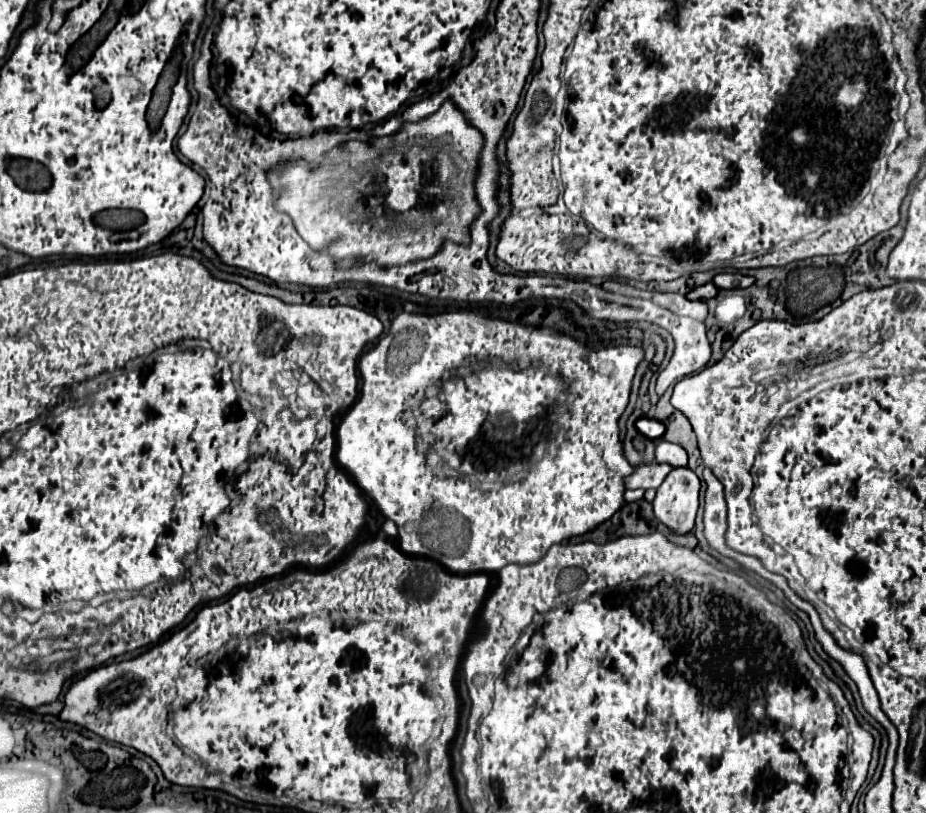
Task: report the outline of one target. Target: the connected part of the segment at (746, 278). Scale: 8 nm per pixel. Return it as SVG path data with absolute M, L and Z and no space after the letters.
M718 273L714 275L712 283L718 289L736 289L736 287L750 287L754 283L754 277L750 275L742 275L742 273Z

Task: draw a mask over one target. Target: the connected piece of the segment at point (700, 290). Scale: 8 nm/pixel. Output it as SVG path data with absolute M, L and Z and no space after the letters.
M706 283L706 285L702 285L702 287L696 287L696 289L688 291L686 297L688 297L688 299L700 299L700 301L704 301L704 299L716 297L716 293L718 293L718 289L716 289L712 283Z

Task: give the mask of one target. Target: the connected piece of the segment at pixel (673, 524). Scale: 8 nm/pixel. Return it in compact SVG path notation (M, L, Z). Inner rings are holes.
M674 467L658 487L656 499L652 501L654 515L672 531L692 531L698 509L698 493L698 475L690 467Z

